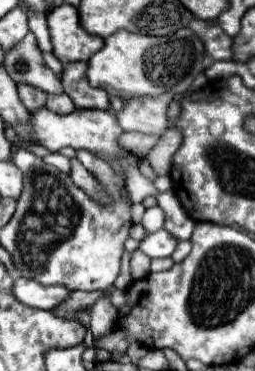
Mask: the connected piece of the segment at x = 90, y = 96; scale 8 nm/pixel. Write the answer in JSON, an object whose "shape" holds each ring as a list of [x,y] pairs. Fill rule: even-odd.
{"shape":[[[69,63],[63,71],[63,89],[73,99],[77,109],[109,109],[107,91],[95,89],[87,81],[87,63]],[[83,67],[83,69],[77,69]]]}

